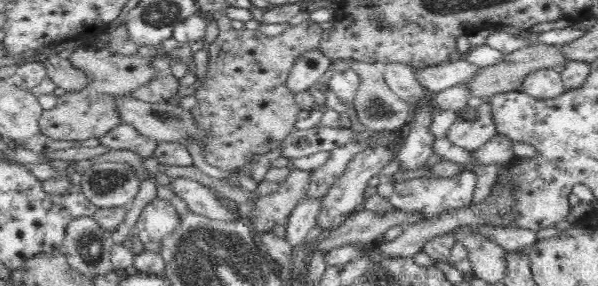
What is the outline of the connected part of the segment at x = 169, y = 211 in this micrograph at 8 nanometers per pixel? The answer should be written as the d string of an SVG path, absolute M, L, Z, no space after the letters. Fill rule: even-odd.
M158 196L143 208L133 232L144 243L146 250L160 254L159 243L176 228L179 223L178 213L175 205Z

